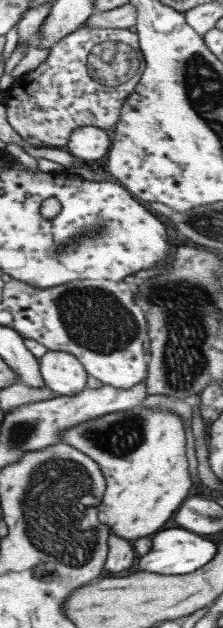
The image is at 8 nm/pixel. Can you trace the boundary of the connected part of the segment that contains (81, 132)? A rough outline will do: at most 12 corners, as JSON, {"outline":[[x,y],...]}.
{"outline":[[77,127],[66,145],[80,160],[99,160],[109,152],[111,133]]}

